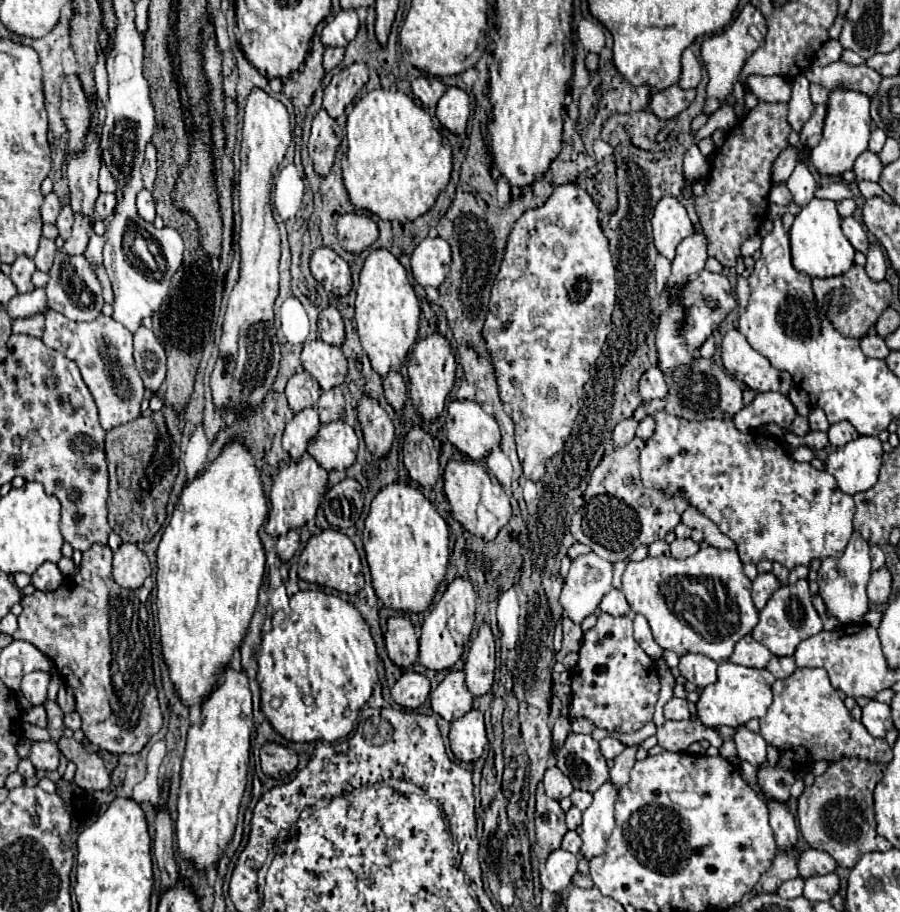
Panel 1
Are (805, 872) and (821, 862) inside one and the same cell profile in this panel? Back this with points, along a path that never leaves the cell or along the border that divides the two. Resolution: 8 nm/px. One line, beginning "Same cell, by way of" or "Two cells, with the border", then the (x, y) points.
Same cell, by way of (811, 863)

